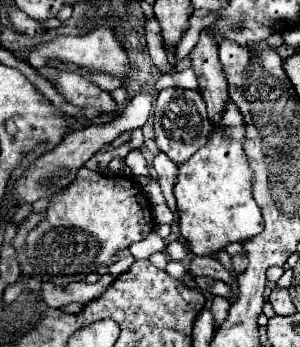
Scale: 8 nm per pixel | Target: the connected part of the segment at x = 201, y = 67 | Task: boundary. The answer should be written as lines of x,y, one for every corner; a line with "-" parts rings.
200,34
198,44
190,52
192,68
198,74
198,88
202,90
204,102
208,106
208,116
214,124
220,122
220,114
224,110
228,98
228,86
222,72
222,64
218,62
218,46
208,34

